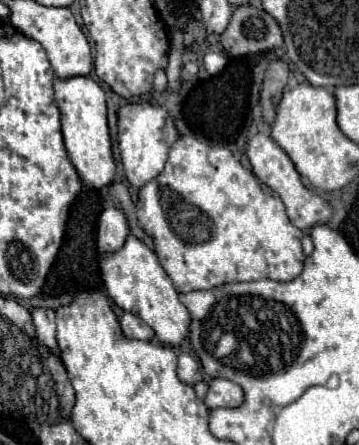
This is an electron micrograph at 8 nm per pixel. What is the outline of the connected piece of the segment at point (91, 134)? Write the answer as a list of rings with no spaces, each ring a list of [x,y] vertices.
[[[71,76],[71,78],[55,78],[53,92],[55,92],[53,94],[55,104],[61,110],[65,148],[81,180],[91,188],[109,186],[115,178],[115,162],[107,126],[107,104],[103,88],[89,76]]]

